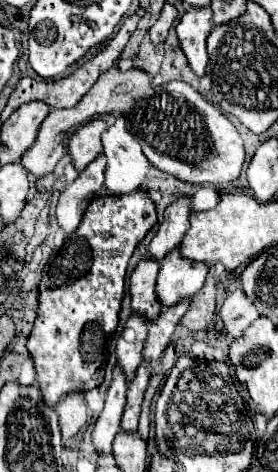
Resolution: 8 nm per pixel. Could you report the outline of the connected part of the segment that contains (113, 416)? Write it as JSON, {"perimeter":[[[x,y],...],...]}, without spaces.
{"perimeter":[[[116,367],[114,369],[114,379],[112,385],[106,393],[106,405],[104,411],[100,413],[94,431],[92,431],[92,443],[98,449],[98,455],[112,455],[112,443],[116,433],[120,431],[120,417],[124,411],[124,403],[126,403],[126,377],[122,375],[122,371]]]}

